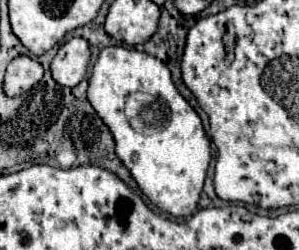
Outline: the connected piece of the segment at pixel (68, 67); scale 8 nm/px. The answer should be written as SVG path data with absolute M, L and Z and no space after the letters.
M73 37L59 47L55 59L51 61L53 79L63 87L79 85L87 75L89 57L89 43L81 37Z

